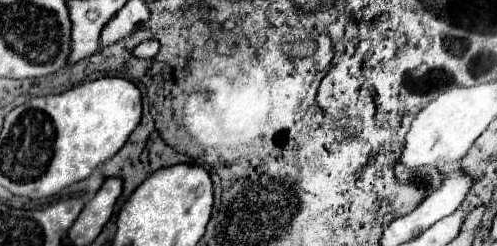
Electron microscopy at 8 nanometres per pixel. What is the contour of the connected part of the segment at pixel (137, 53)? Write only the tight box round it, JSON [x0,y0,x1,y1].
[132,39,160,59]

